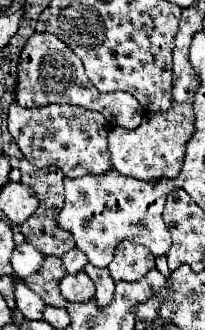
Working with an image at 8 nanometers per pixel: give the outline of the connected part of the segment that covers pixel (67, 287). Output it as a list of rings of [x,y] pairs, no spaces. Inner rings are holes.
[[[84,271],[74,273],[74,275],[64,275],[62,281],[60,281],[60,293],[68,301],[84,303],[86,299],[94,297],[94,283]]]

